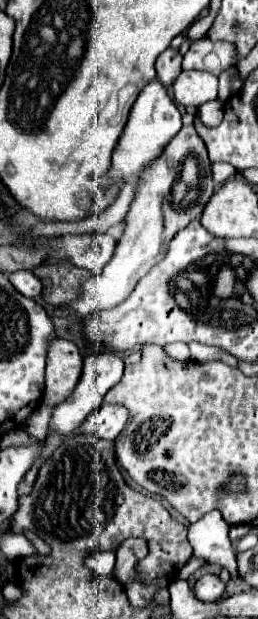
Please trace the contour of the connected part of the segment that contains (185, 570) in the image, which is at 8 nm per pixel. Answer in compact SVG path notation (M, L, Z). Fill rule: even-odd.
M191 556L189 560L187 560L187 564L177 572L177 578L181 578L181 580L187 580L197 568L201 568L205 564L205 560L201 560L201 558L195 558L195 556Z

